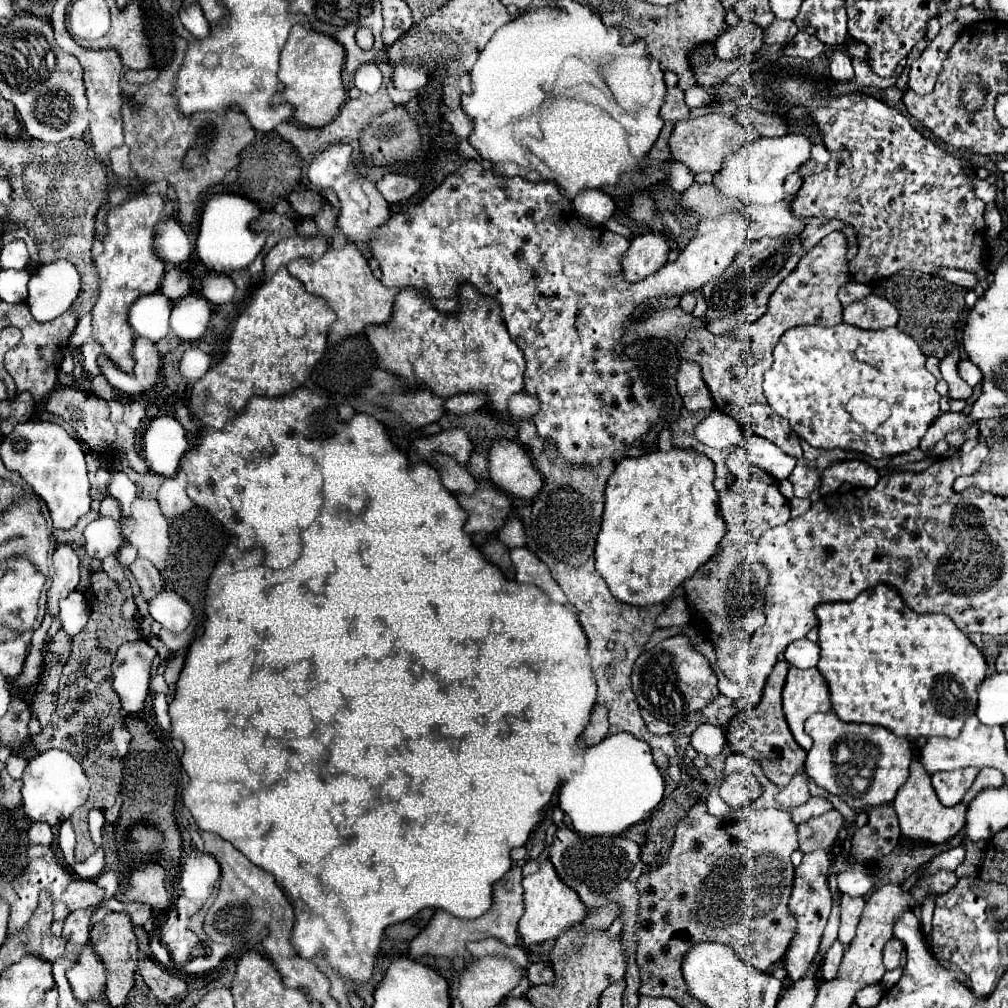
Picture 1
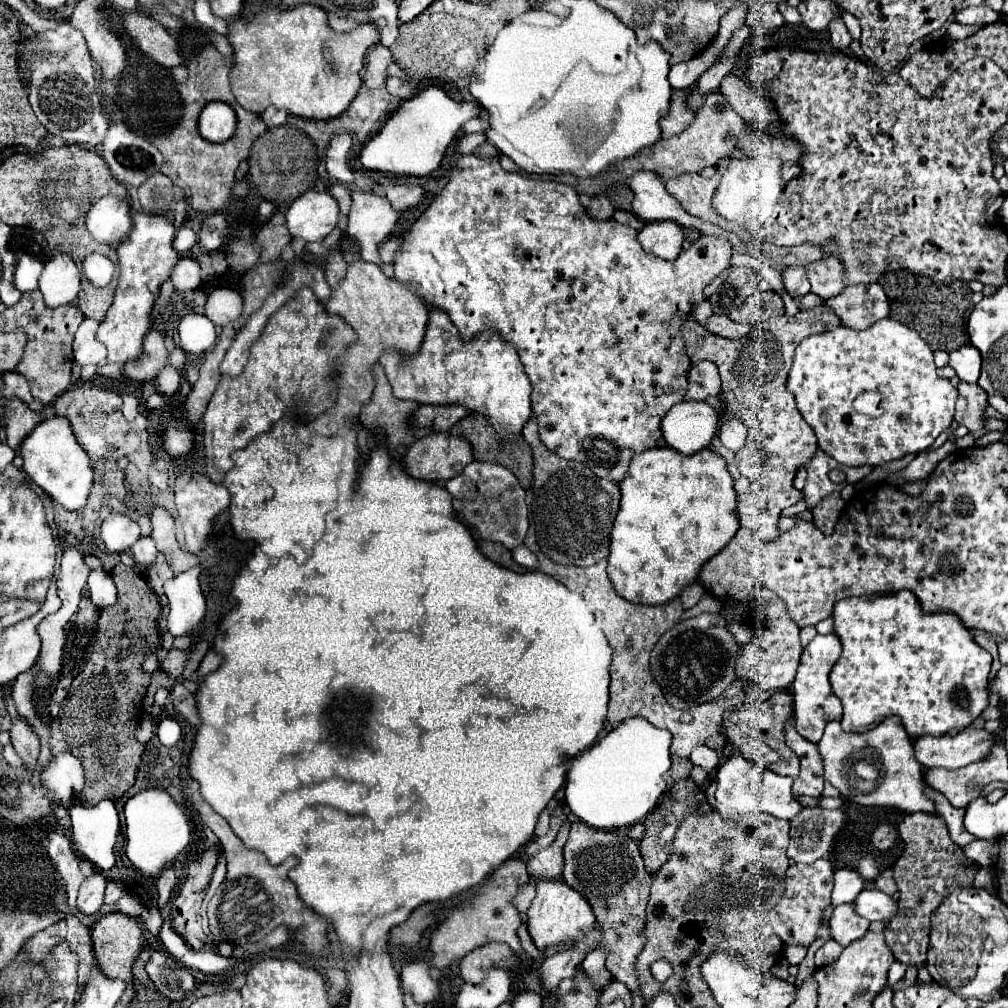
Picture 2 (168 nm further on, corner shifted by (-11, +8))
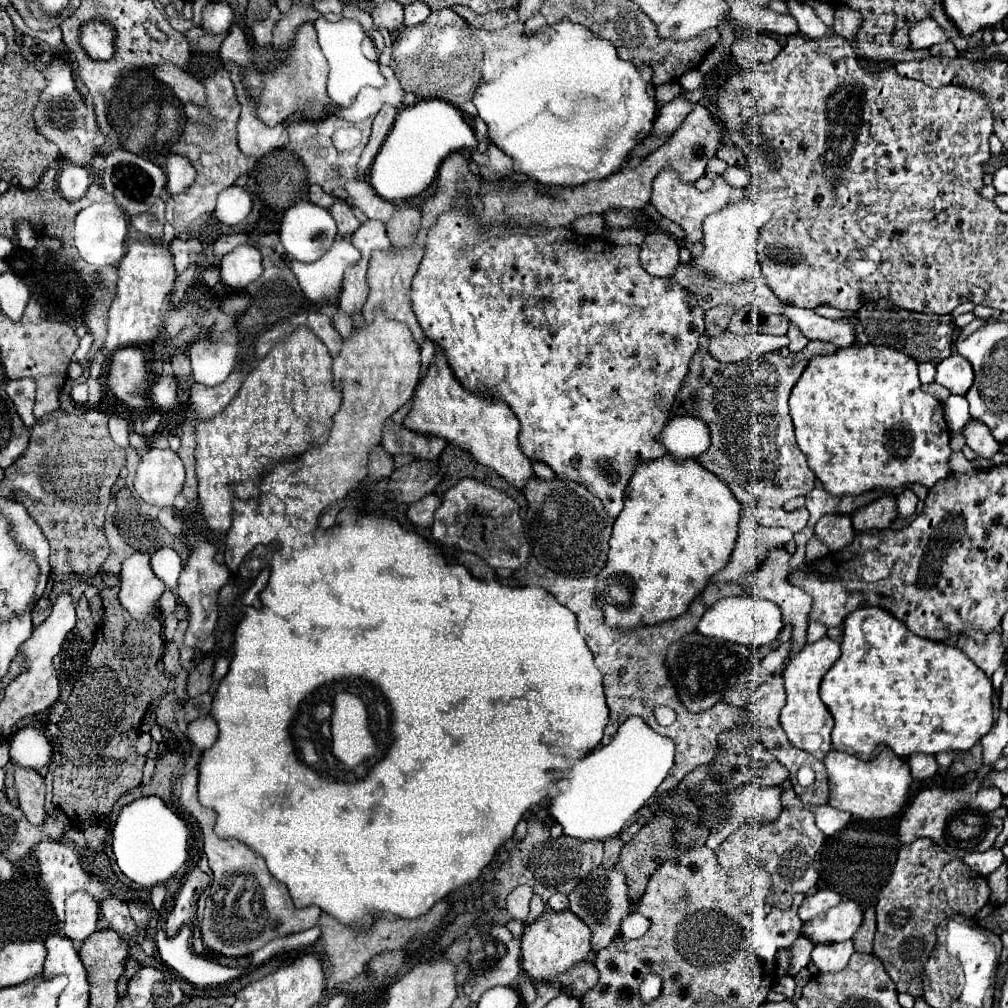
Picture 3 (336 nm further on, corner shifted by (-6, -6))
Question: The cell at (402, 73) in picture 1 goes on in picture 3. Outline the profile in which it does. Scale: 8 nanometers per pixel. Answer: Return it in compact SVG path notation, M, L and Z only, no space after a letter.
M383 106L383 108L377 112L377 116L373 118L371 138L369 138L369 142L367 142L361 158L359 158L359 162L357 162L357 170L359 170L361 176L365 176L365 174L369 172L373 158L377 156L377 152L379 152L385 136L387 136L389 130L391 130L391 124L395 122L395 116L397 116L397 110L395 110L395 108Z

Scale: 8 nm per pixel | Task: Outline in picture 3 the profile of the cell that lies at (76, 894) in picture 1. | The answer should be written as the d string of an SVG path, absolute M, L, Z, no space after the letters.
M73 892L65 900L65 922L63 932L75 942L83 942L97 928L99 904L87 892Z

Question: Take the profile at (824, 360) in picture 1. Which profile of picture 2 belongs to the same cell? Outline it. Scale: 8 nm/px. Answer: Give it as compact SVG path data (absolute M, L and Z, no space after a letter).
M882 318L866 330L838 326L804 338L796 346L786 390L794 394L796 408L814 430L818 448L846 466L878 466L898 460L904 454L918 454L926 450L940 432L952 424L958 398L958 390L950 384L950 380L936 374L930 346L920 338L920 334L916 334L916 330L910 330L892 318Z

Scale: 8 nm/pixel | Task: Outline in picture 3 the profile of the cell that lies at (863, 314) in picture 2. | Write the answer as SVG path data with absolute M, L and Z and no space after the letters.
M785 308L781 312L789 322L793 322L801 334L807 340L825 340L833 342L837 348L847 348L855 340L855 324L857 324L857 314L855 320L827 320L817 316L813 310L803 310L803 308Z

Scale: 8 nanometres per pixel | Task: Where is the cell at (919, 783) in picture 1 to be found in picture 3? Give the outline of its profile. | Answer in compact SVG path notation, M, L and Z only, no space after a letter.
M989 848L983 854L965 856L965 864L971 866L975 872L979 872L983 878L987 878L991 872L995 872L1003 864L1003 860L1005 858L1003 858L1001 850L995 850L995 848Z

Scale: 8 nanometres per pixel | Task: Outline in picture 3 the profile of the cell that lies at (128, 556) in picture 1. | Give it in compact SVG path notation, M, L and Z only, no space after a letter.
M135 552L123 562L119 602L137 622L157 614L159 598L165 590L167 586L151 570L149 554Z

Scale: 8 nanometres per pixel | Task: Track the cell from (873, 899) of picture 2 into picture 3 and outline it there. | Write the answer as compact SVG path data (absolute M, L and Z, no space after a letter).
M847 900L827 910L825 914L815 916L813 920L801 926L801 936L813 944L835 944L851 940L857 928L863 922L863 912L857 902Z

